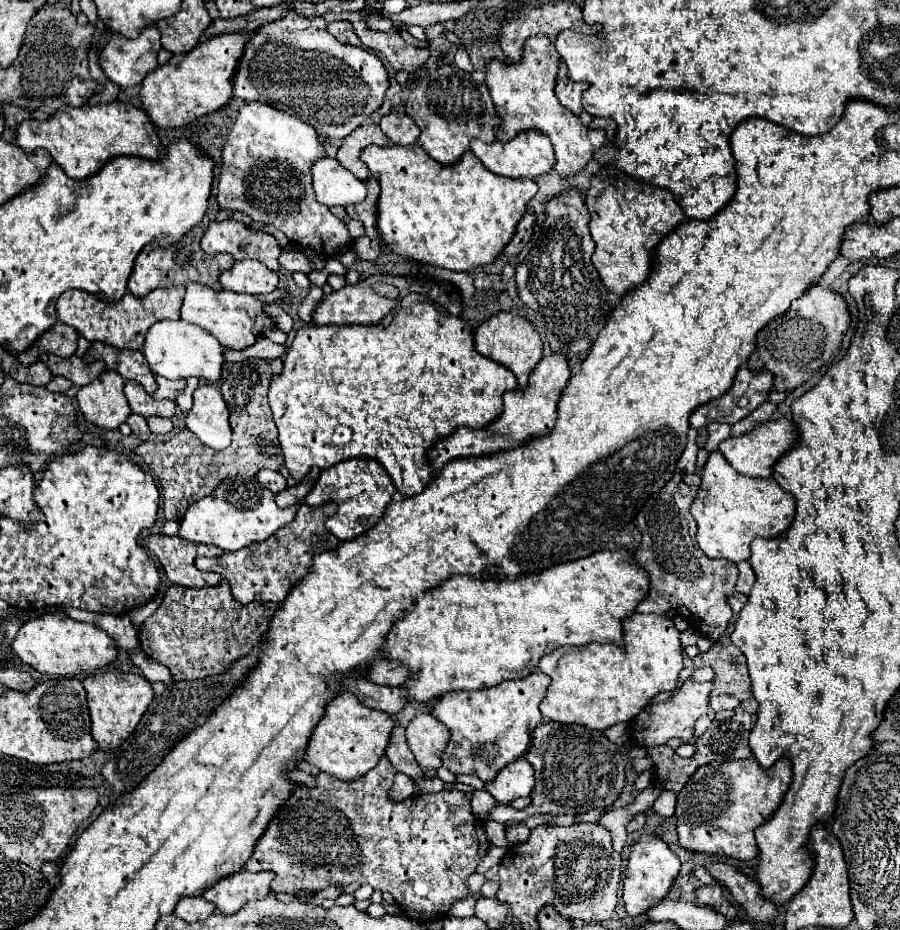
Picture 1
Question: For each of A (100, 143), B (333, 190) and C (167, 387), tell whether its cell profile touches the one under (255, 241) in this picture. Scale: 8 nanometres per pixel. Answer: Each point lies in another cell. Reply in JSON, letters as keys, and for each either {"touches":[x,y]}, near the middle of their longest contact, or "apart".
{"A":"apart","B":"apart","C":"apart"}

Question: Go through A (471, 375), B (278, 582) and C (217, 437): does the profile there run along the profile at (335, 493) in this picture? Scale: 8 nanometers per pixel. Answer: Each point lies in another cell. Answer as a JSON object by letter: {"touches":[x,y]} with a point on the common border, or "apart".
{"A":{"touches":[369,458]},"B":{"touches":[328,518]},"C":"apart"}

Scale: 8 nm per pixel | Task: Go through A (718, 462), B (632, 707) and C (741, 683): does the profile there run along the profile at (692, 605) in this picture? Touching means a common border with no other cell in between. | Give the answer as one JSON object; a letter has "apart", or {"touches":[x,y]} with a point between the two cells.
{"A":{"touches":[695,529]},"B":{"touches":[651,613]},"C":{"touches":[722,635]}}

